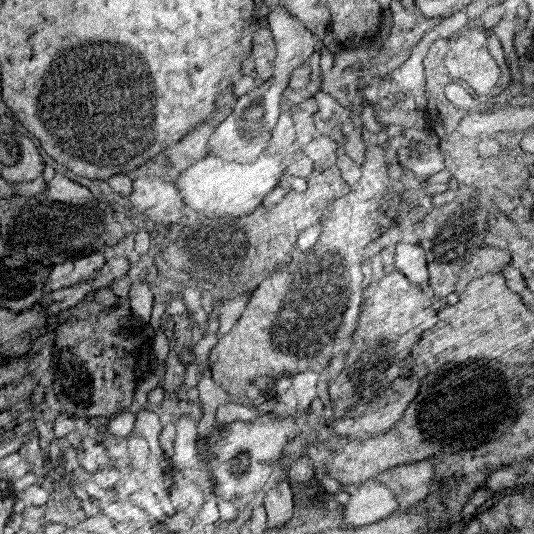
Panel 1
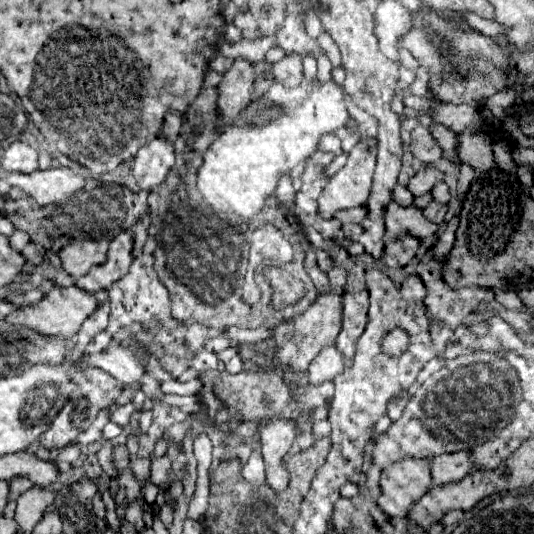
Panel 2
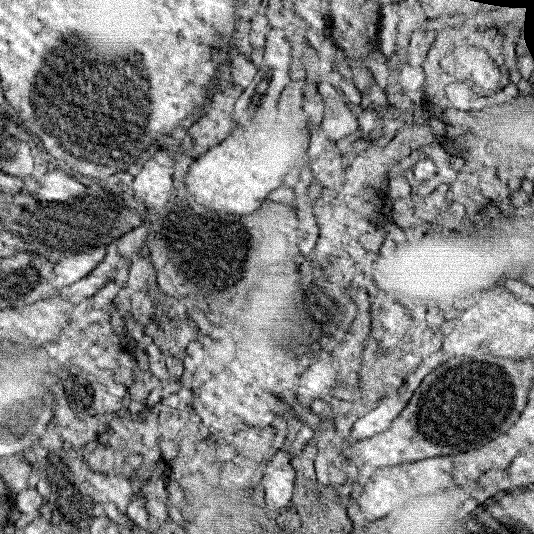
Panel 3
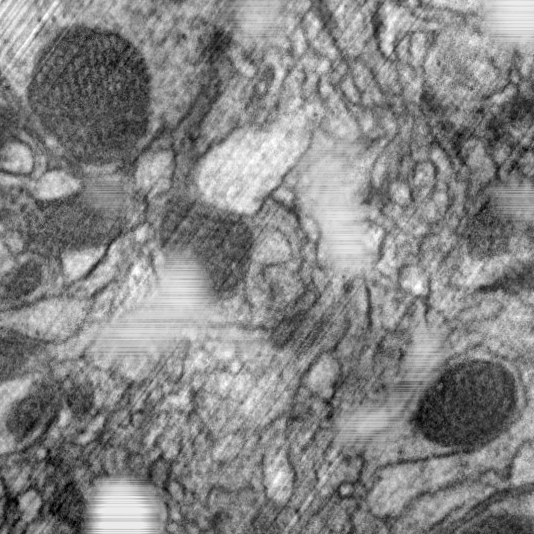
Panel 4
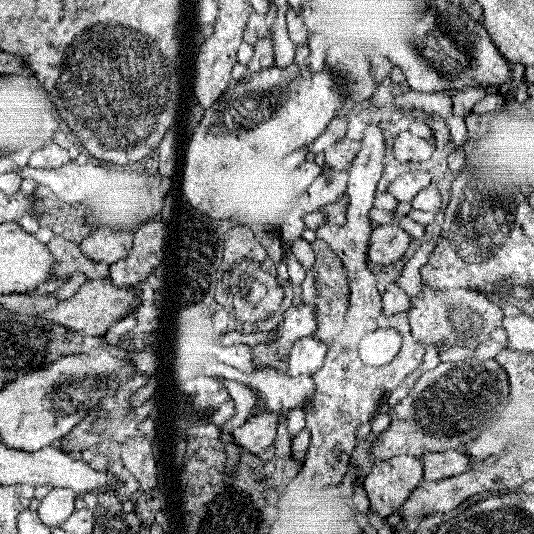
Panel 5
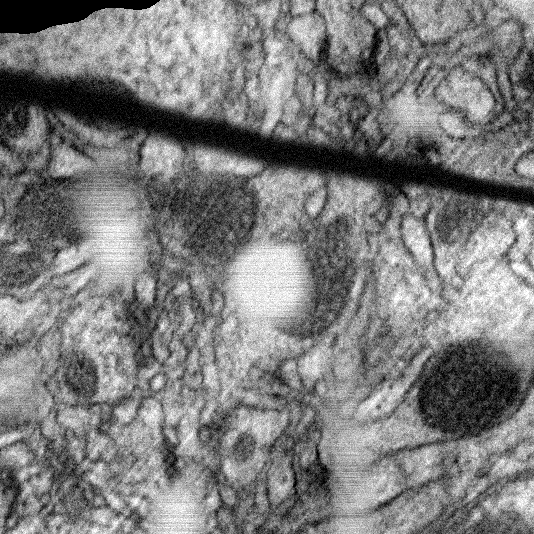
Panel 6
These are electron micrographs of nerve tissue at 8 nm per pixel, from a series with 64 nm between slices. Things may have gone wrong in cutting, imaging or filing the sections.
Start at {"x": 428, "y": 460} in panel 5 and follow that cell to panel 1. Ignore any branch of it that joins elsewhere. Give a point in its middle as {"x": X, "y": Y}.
{"x": 410, "y": 483}

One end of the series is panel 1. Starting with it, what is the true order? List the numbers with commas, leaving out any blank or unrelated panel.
1, 6, 3, 4, 2, 5

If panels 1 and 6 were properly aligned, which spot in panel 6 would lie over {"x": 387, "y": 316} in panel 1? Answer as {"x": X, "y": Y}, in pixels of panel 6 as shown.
{"x": 392, "y": 294}

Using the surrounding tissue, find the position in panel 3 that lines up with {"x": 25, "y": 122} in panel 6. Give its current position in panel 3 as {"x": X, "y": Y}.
{"x": 18, "y": 156}

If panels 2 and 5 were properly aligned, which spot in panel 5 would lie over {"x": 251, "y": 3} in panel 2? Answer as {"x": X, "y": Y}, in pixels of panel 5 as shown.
{"x": 220, "y": 5}

